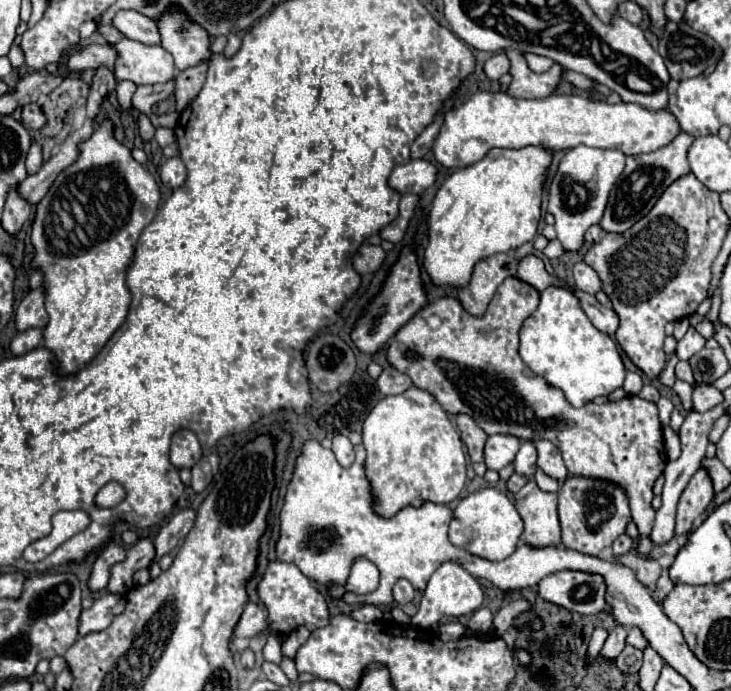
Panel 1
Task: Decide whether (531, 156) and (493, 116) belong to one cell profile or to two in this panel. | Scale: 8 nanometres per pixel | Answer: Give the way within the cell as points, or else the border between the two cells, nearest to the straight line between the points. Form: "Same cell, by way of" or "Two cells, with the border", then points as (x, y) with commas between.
Two cells, with the border (449, 172), (481, 161), (491, 149), (496, 148), (519, 150), (523, 149), (523, 147), (539, 146), (552, 152)

